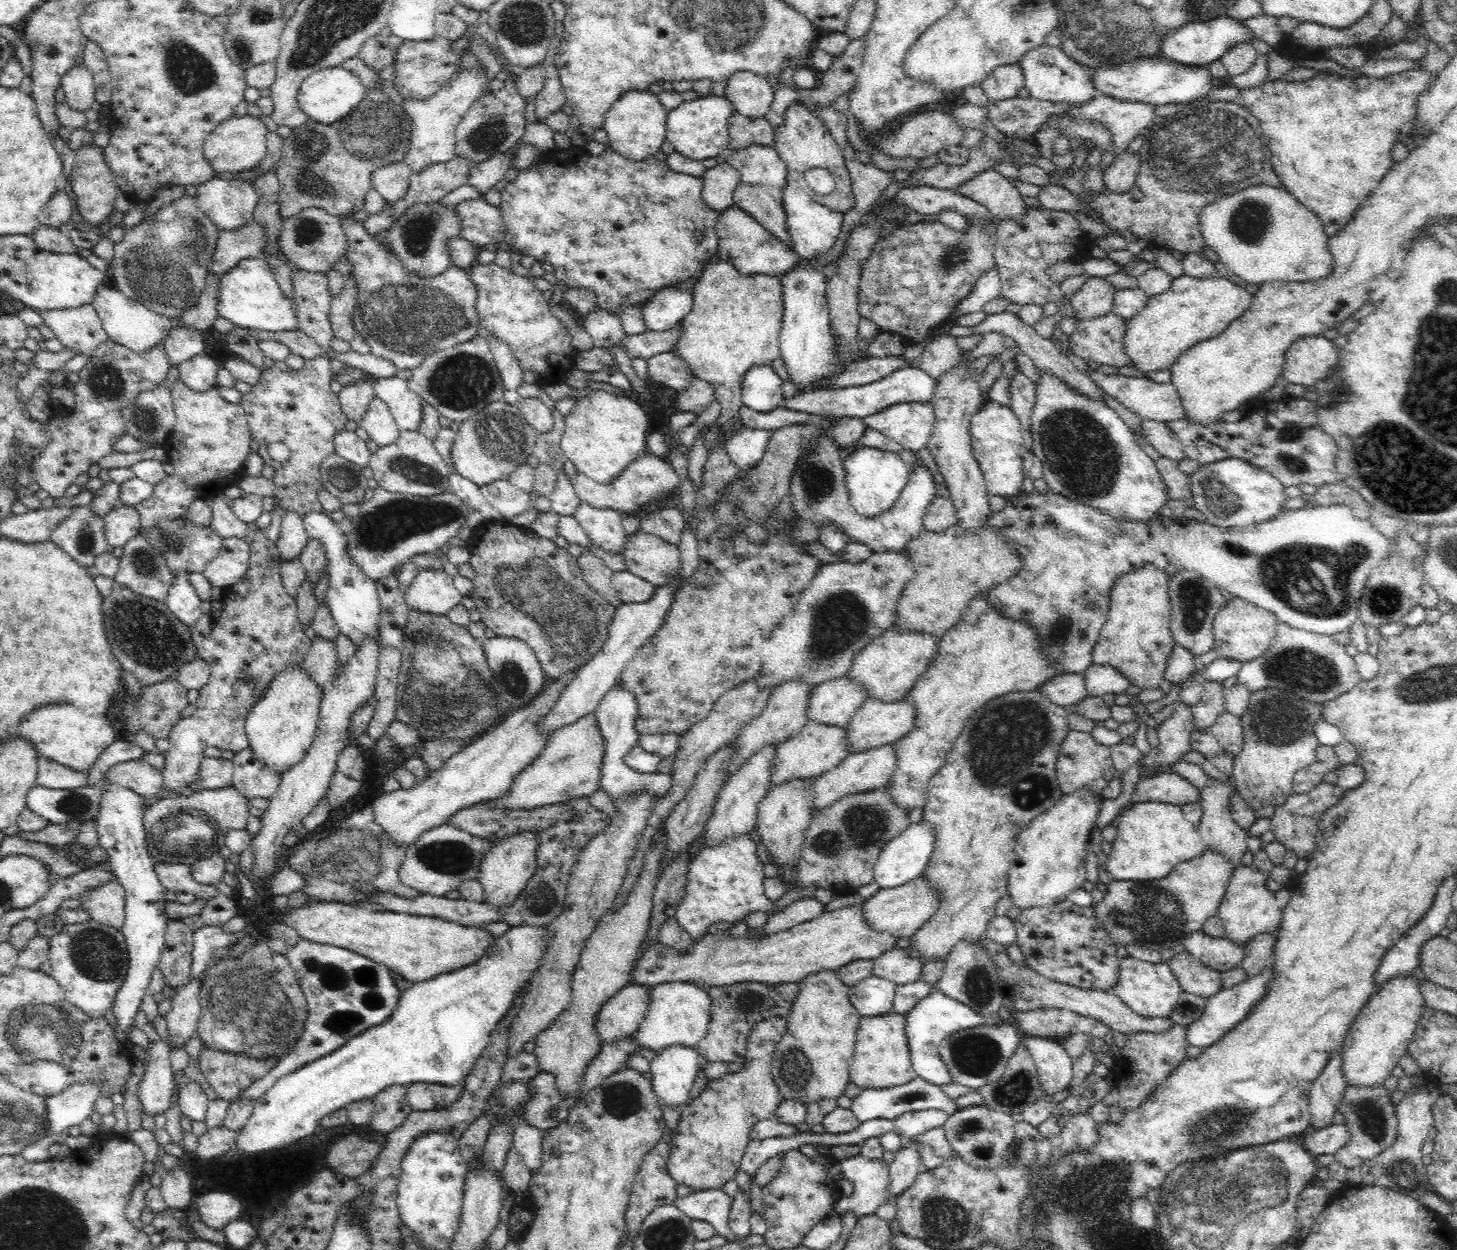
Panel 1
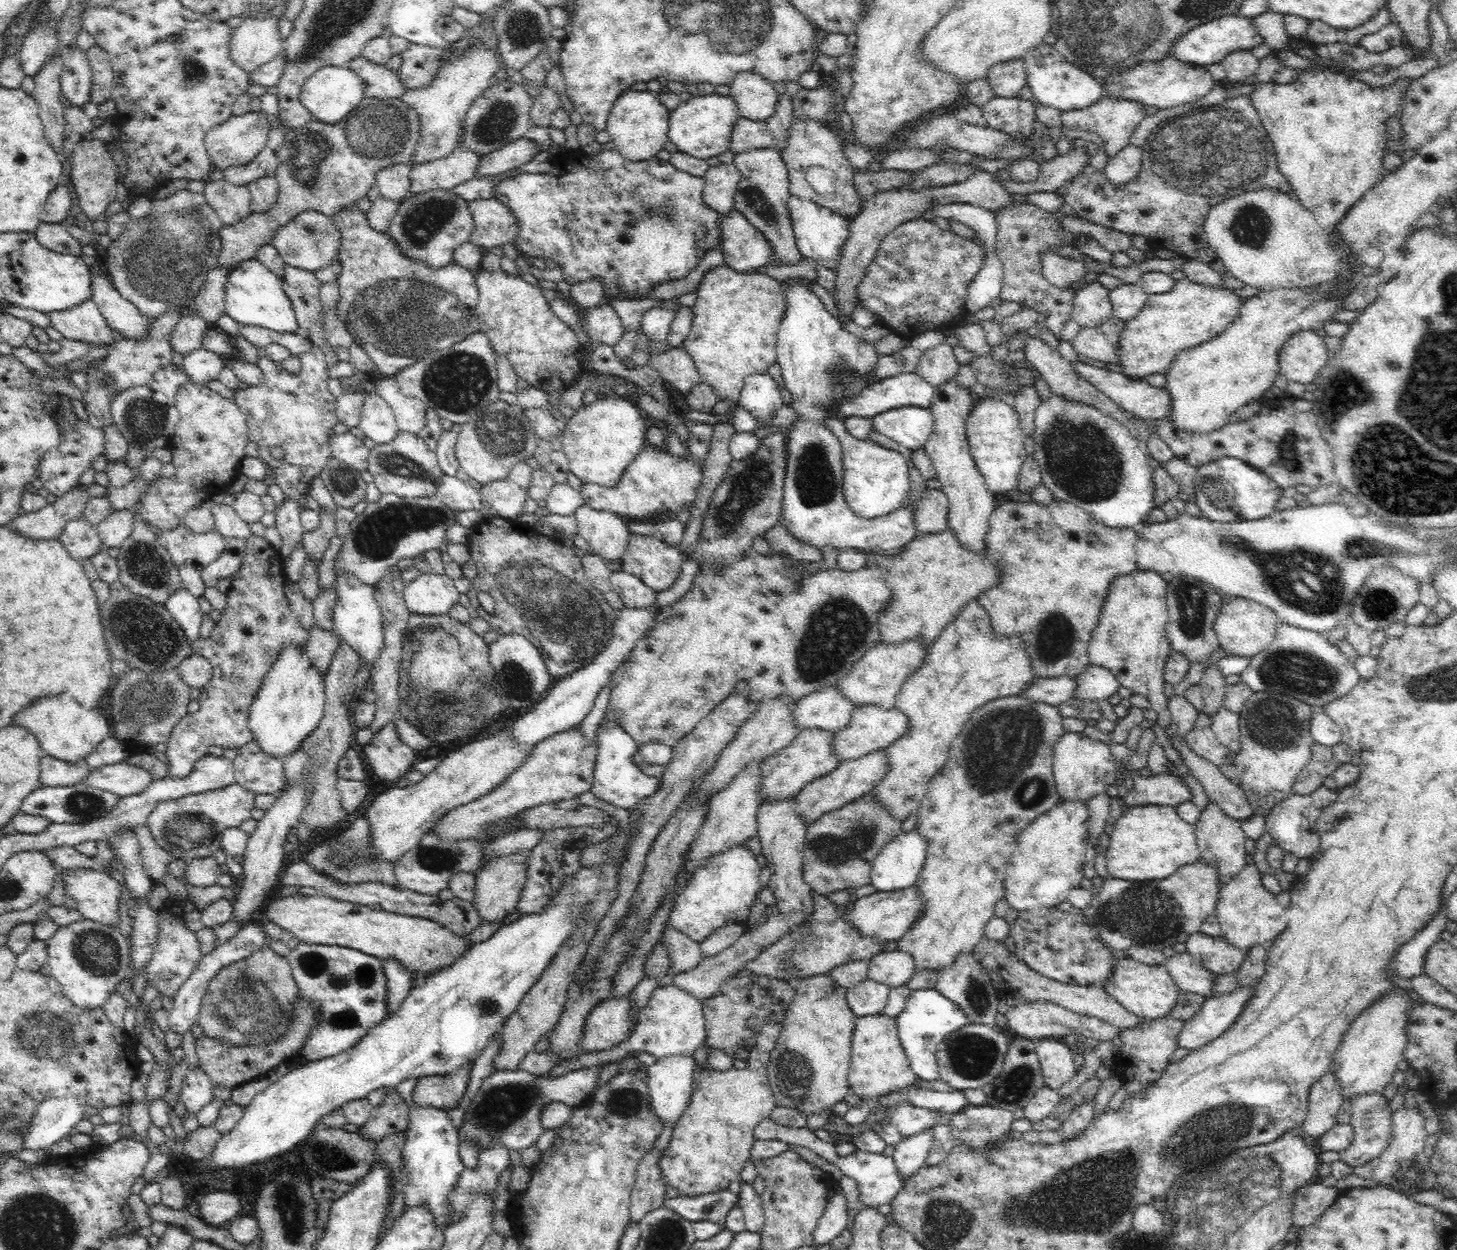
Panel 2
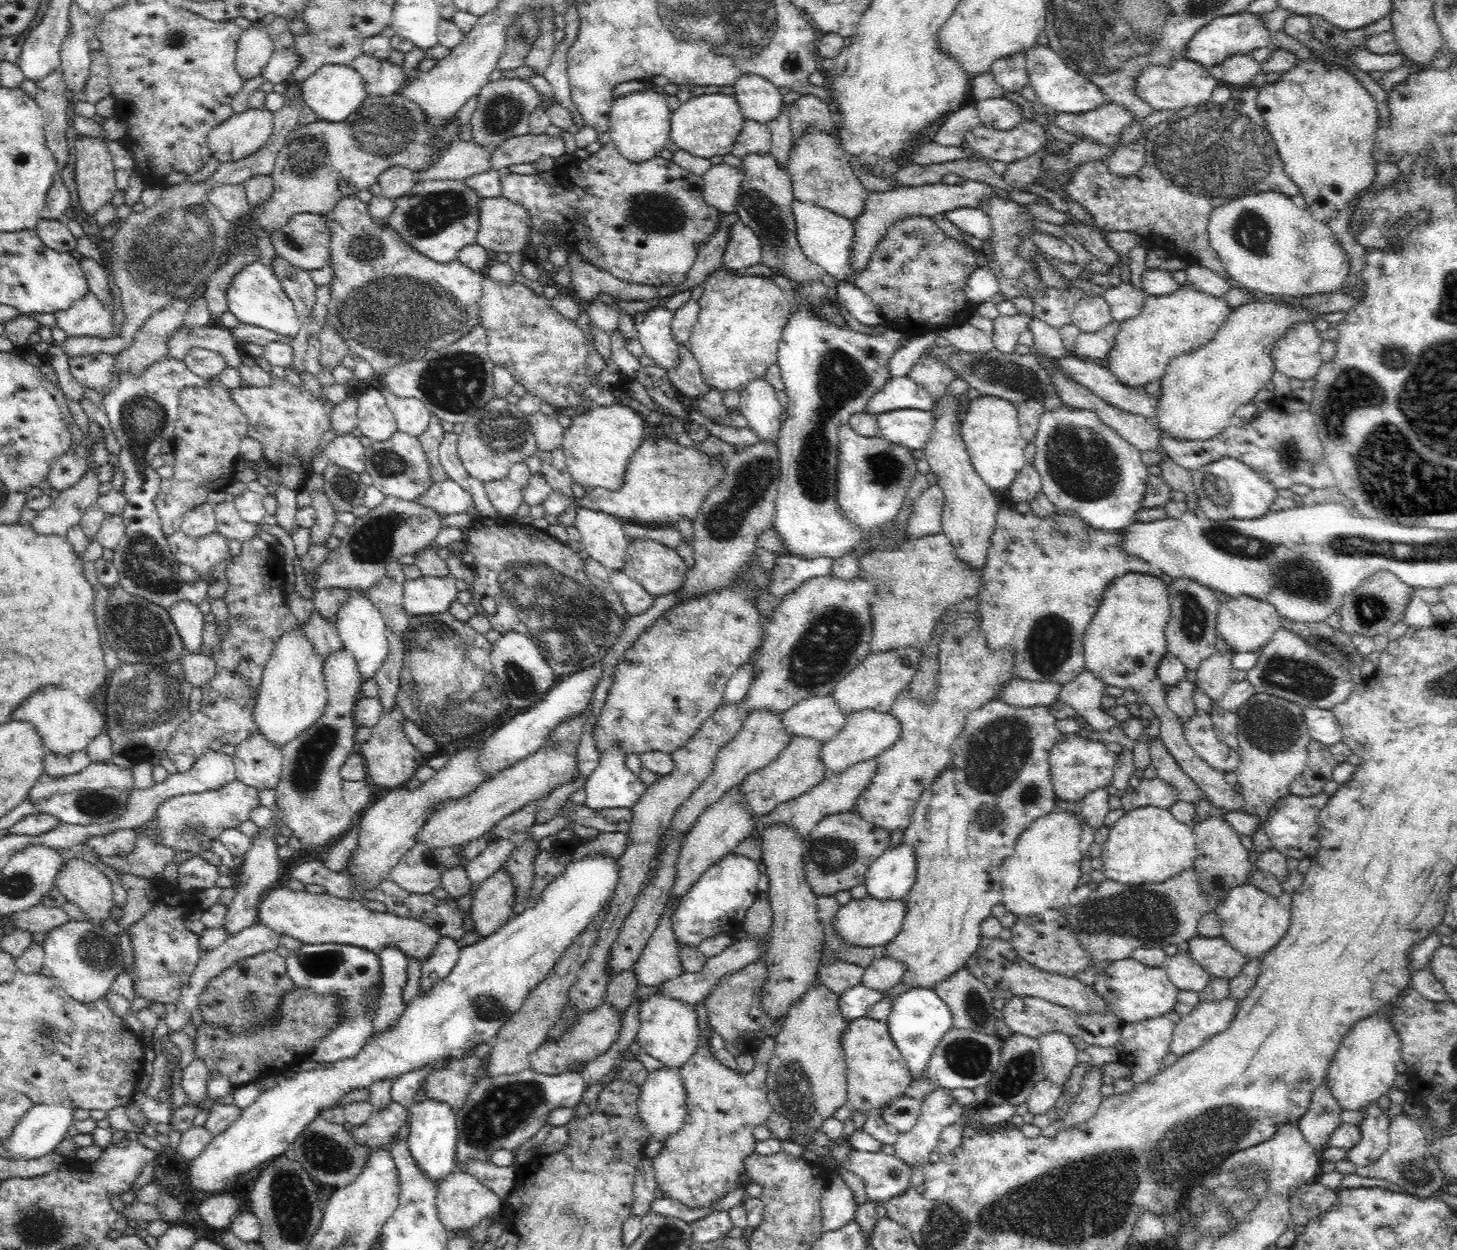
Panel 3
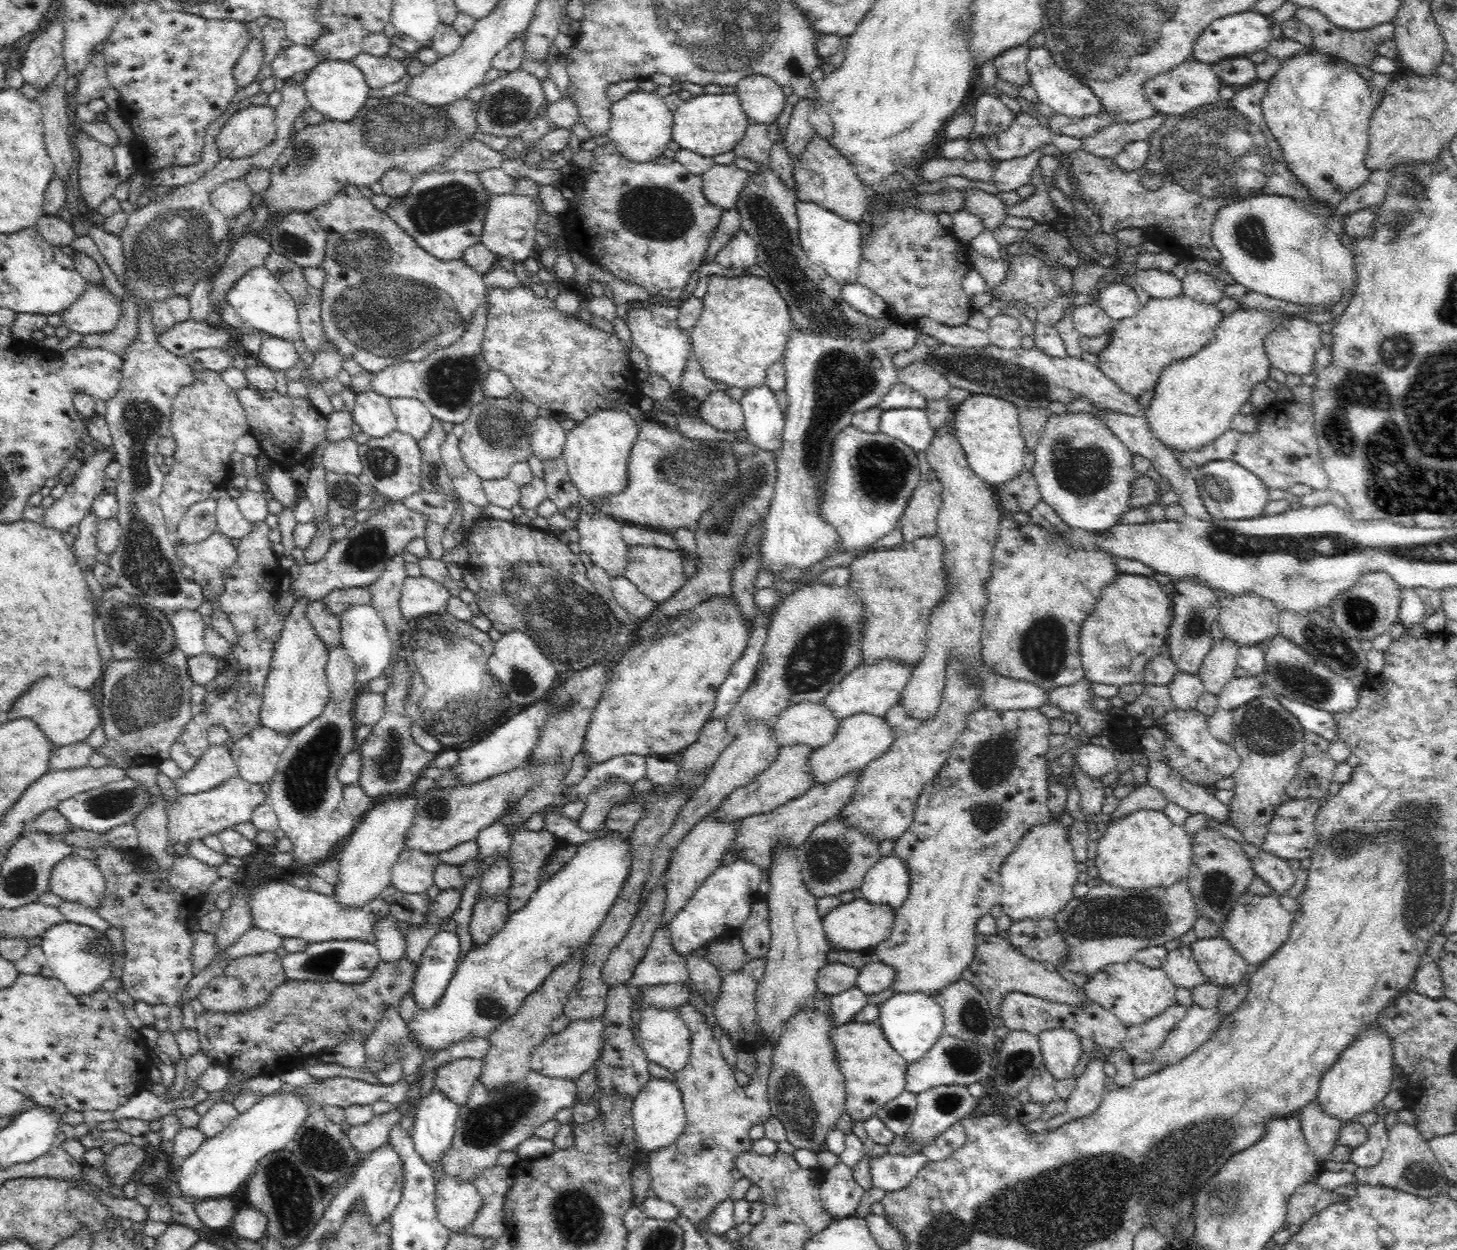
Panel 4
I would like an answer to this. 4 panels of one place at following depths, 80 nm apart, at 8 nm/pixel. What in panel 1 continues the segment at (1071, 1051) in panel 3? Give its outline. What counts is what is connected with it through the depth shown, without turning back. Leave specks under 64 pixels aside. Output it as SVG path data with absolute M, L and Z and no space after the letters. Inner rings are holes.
M1024 1036L1023 1044L1035 1060L1037 1074L1045 1094L1053 1096L1064 1090L1073 1079L1073 1059L1066 1053L1062 1041Z

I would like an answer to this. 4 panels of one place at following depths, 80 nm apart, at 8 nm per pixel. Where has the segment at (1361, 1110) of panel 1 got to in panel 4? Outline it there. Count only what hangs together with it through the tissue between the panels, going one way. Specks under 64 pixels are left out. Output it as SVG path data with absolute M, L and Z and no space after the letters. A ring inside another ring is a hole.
M1382 1118L1368 1128L1369 1137L1364 1144L1351 1150L1351 1161L1356 1168L1372 1168L1383 1157L1385 1148L1388 1146L1389 1135L1384 1131Z

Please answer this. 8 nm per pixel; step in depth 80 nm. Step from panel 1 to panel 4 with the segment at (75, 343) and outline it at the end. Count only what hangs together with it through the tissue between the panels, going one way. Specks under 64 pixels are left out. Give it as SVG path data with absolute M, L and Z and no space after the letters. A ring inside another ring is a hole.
M104 278L100 285L87 283L84 287L84 293L71 305L71 308L62 312L65 327L69 332L78 332L78 334L102 333L114 330L114 327L124 314L124 299L118 300L105 286Z

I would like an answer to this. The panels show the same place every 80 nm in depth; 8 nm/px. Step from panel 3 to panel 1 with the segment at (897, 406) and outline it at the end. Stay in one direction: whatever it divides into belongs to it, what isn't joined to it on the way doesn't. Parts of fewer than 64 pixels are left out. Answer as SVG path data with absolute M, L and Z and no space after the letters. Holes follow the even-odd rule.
M917 367L908 370L892 372L890 376L882 380L862 386L844 387L841 389L814 389L798 394L796 402L790 399L783 399L779 406L791 408L796 405L799 410L813 412L820 416L830 416L832 419L846 417L866 418L871 414L878 414L889 406L903 402L924 402L930 403L935 391L936 382Z

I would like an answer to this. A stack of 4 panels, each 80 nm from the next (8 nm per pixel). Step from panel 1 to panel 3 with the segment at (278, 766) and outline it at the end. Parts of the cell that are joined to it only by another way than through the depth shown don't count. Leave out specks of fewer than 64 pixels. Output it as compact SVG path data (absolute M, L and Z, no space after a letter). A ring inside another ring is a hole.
M298 621L295 628L288 628L280 636L271 653L255 700L254 721L268 744L284 747L316 723L325 712L328 696L323 673L325 659L315 652L305 636L303 624Z

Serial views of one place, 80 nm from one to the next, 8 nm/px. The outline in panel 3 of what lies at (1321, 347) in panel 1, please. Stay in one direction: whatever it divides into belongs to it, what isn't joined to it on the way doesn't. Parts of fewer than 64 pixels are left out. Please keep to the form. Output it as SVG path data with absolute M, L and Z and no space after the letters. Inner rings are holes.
M1311 322L1292 324L1286 328L1284 336L1272 344L1275 370L1301 381L1315 378L1323 365L1319 355L1322 341L1318 329Z

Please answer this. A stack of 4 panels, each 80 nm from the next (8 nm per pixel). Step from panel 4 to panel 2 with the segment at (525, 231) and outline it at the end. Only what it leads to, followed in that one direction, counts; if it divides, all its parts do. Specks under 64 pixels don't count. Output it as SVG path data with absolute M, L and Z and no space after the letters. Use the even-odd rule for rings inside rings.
M497 198L476 199L468 203L474 219L473 244L485 251L514 245L517 240L517 220L513 210L502 204Z

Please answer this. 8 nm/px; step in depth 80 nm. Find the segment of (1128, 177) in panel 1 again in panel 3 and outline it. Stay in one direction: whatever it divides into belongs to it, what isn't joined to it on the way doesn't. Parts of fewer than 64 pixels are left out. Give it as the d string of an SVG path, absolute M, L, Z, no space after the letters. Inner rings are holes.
M1140 140L1118 147L1106 163L1113 176L1132 176L1144 166L1145 154L1145 141Z

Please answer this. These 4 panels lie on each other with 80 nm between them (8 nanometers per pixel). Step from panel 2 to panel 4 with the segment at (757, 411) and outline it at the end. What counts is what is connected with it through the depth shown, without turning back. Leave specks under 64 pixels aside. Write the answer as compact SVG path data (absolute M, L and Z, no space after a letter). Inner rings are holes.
M762 385L747 389L740 400L748 442L755 444L758 449L772 453L774 460L781 449L785 427L785 412L777 403L778 397L778 394Z

